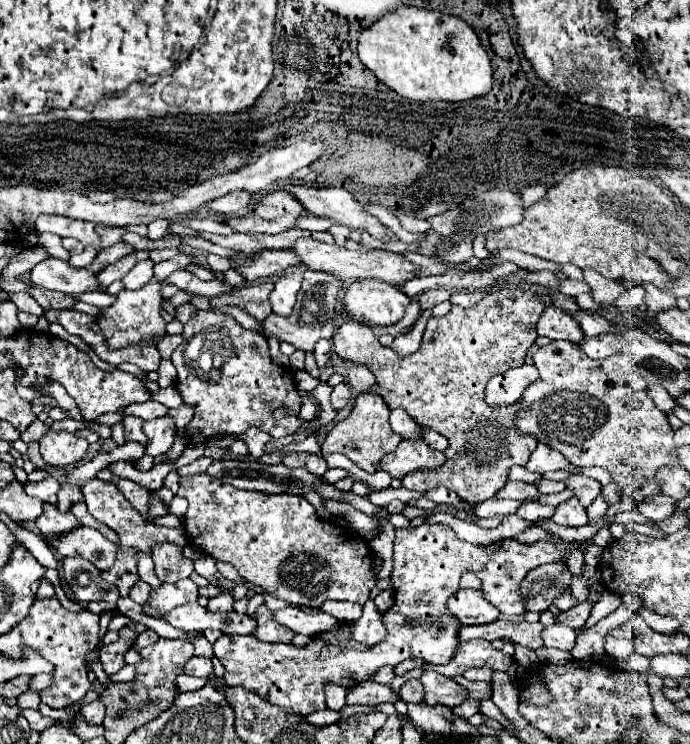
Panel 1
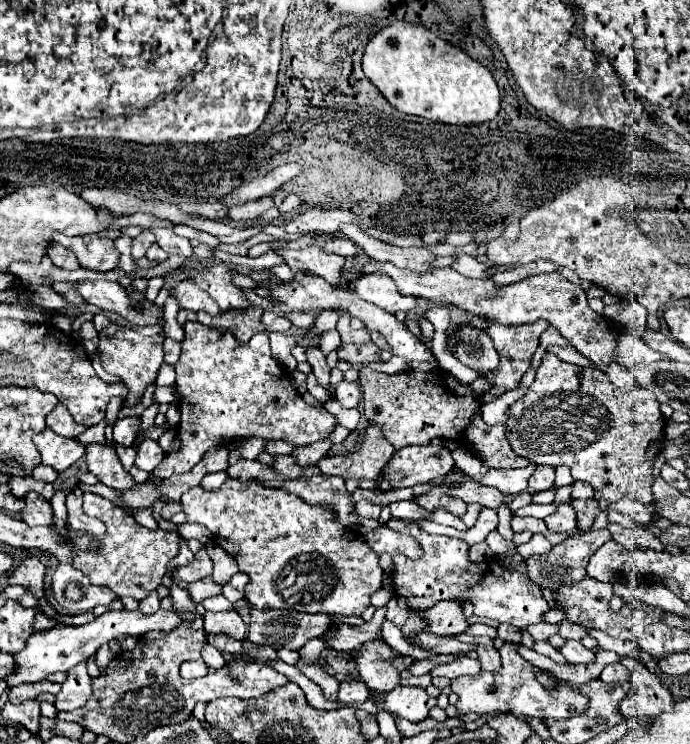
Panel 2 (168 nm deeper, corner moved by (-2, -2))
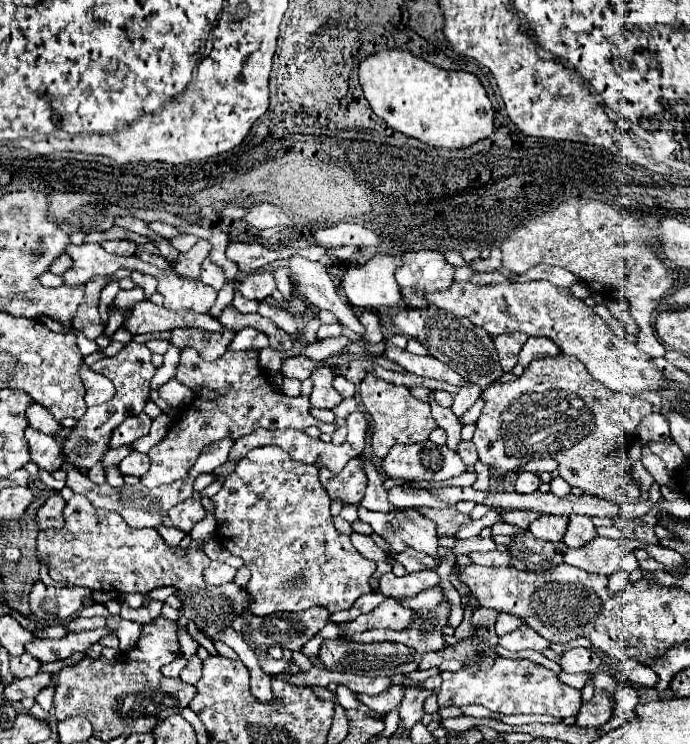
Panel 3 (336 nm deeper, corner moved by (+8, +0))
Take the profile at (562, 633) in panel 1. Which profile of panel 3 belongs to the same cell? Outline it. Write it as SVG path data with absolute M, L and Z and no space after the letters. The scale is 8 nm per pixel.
M572 647L562 653L562 671L566 673L596 673L600 667L600 657L584 647Z

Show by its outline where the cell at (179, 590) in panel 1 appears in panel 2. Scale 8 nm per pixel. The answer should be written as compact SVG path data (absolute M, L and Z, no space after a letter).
M204 577L204 579L200 579L200 581L190 583L188 593L190 593L190 597L192 597L196 603L200 603L200 601L206 599L206 597L220 595L220 593L222 593L222 585L218 585L212 577Z

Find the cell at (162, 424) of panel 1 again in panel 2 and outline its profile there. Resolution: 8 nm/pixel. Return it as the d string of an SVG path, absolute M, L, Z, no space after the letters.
M144 441L136 447L136 461L134 465L142 471L152 473L152 469L164 459L164 451L160 449L158 441Z

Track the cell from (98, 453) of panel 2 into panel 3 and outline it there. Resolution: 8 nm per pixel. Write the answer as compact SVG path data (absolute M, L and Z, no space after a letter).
M34 403L32 409L28 409L26 419L30 421L30 427L34 427L34 429L50 435L50 437L56 437L56 435L62 431L62 425L56 423L56 421L52 419L50 411L46 411L46 409L44 409L42 405L38 405L38 403Z

